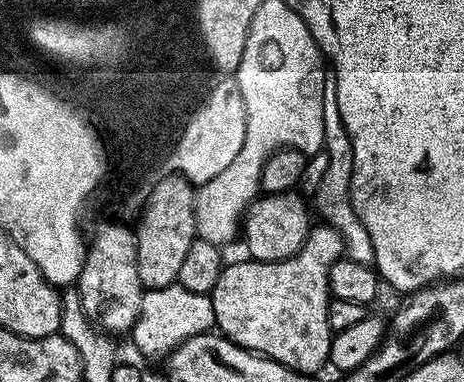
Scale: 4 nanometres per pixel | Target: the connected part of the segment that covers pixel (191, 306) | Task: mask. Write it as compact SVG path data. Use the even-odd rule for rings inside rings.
M176 283L167 288L148 289L144 292L141 311L129 331L129 337L132 337L141 354L163 359L185 339L210 332L215 326L215 312L210 296L189 291L184 285Z

